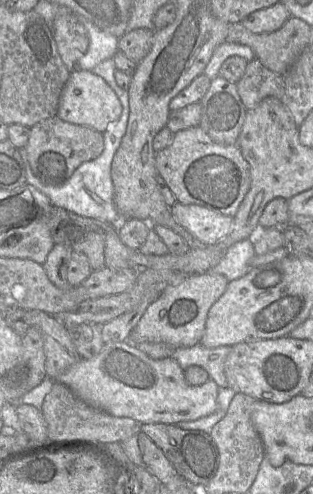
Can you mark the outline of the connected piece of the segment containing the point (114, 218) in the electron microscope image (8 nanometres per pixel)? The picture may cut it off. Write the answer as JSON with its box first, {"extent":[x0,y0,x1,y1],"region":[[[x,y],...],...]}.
{"extent":[19,59,130,228],"region":[[[107,59],[99,63],[94,67],[92,72],[102,77],[110,88],[115,92],[122,105],[122,114],[117,121],[111,122],[106,130],[103,132],[104,138],[104,149],[103,152],[94,160],[82,163],[72,174],[70,179],[62,186],[51,186],[42,183],[33,173],[30,163],[28,161],[28,155],[26,148],[19,149],[20,155],[23,160],[26,182],[32,185],[41,193],[46,195],[50,200],[52,206],[63,208],[67,211],[73,212],[77,215],[100,220],[109,223],[117,228],[118,226],[127,219],[124,219],[118,212],[114,201],[113,201],[113,183],[111,179],[111,164],[113,157],[121,144],[121,140],[125,135],[128,118],[130,114],[129,107],[129,94],[126,89],[121,88],[115,80],[115,72],[117,68],[113,59]]]}

